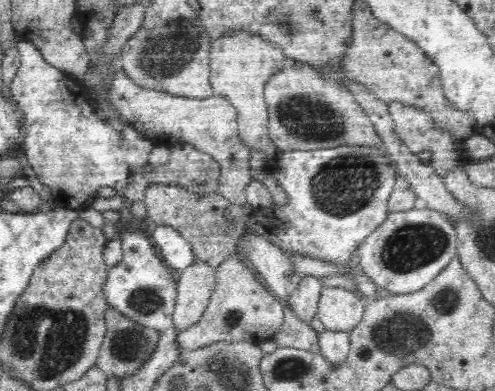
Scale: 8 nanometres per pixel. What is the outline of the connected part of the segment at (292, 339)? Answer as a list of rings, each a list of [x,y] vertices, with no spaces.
[[[286,305],[283,311],[283,324],[280,331],[273,335],[272,339],[279,347],[294,347],[312,353],[319,353],[319,333],[308,323],[298,319],[294,312]]]

